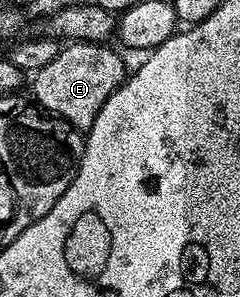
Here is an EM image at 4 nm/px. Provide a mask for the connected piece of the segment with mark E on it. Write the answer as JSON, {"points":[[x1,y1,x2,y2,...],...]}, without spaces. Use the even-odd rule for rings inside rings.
{"points":[[89,40,65,43,59,54,31,77,31,95,35,103,45,112,59,116,76,128,91,128,106,98,110,98,110,94,114,94,114,90,118,90,118,86,126,79,123,58,114,49,107,48,108,46,104,42,91,44]]}

